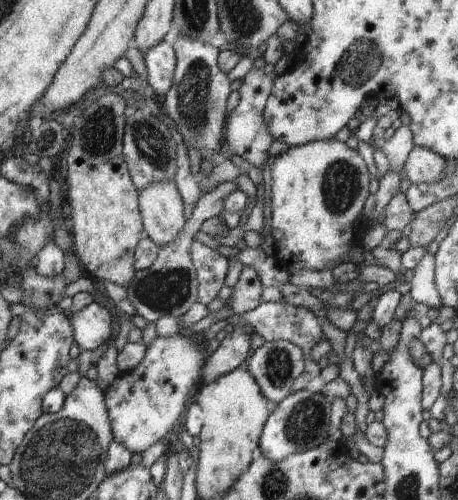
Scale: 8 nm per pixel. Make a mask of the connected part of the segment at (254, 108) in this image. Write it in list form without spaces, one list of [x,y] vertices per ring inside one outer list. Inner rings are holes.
[[[251,68],[246,76],[241,79],[242,85],[238,89],[240,102],[228,115],[224,129],[226,149],[239,155],[245,162],[259,168],[261,171],[272,159],[269,156],[269,149],[271,149],[271,143],[274,140],[271,134],[268,133],[263,121],[264,107],[271,95],[274,81],[271,77],[265,75],[262,70]]]

